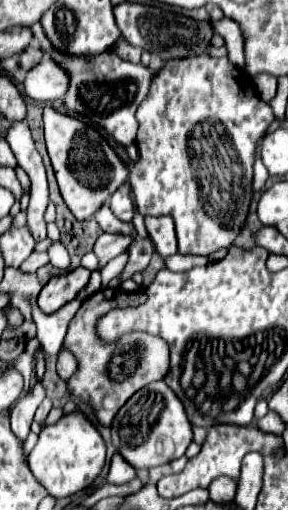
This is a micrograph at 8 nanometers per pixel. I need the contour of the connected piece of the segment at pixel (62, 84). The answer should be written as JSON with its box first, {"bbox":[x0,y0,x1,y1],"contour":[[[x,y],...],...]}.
{"bbox":[23,55,69,103],"contour":[[[45,55],[45,59],[27,73],[23,87],[25,93],[39,103],[63,99],[69,89],[69,73],[49,55]]]}

